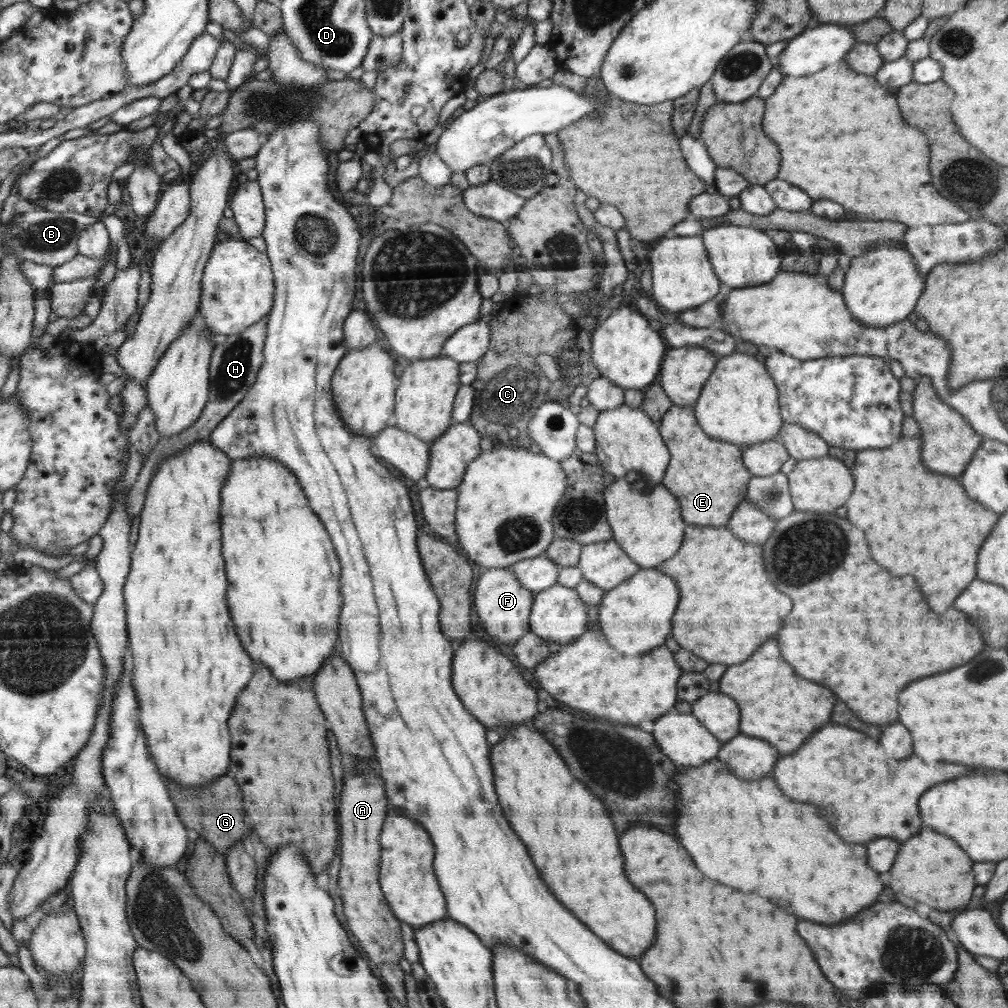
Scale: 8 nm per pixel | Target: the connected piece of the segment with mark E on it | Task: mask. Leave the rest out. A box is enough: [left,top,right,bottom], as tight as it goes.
[659,405,753,527]

